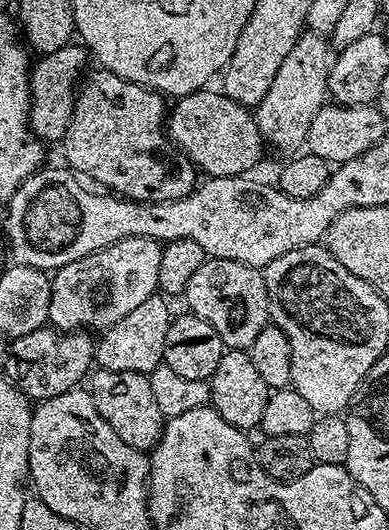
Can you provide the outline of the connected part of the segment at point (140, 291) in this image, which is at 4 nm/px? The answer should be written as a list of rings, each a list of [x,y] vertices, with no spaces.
[[[149,236],[121,239],[54,271],[49,321],[62,331],[104,330],[158,291],[162,243]]]

